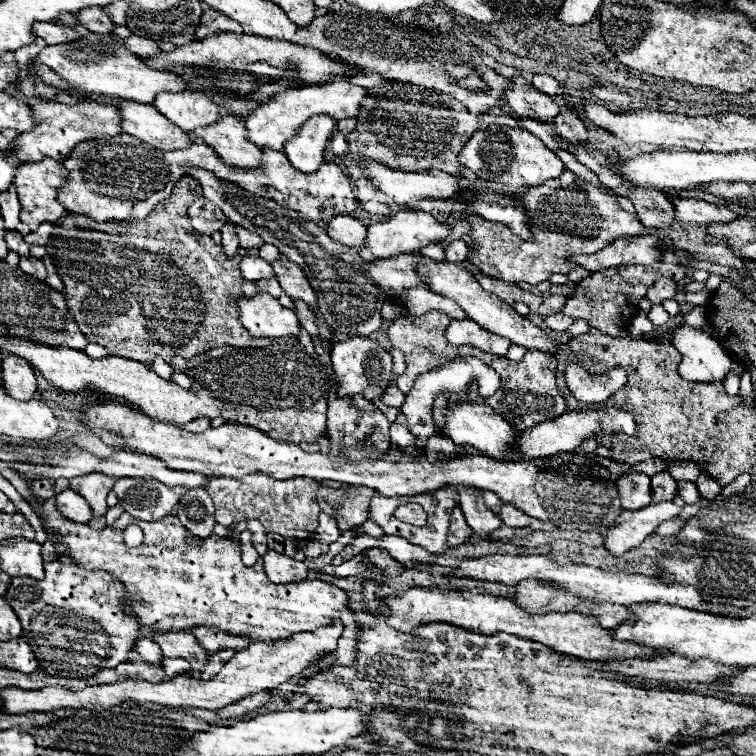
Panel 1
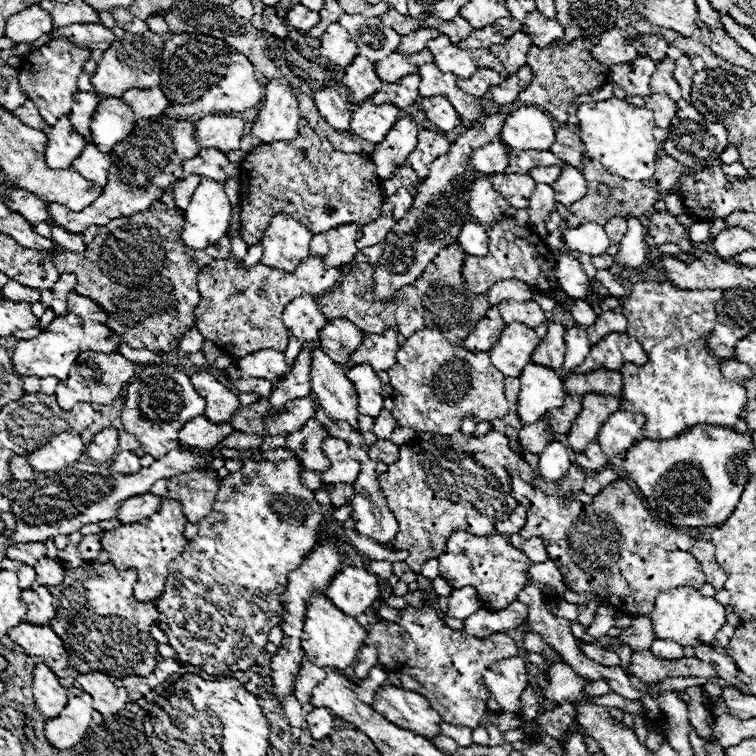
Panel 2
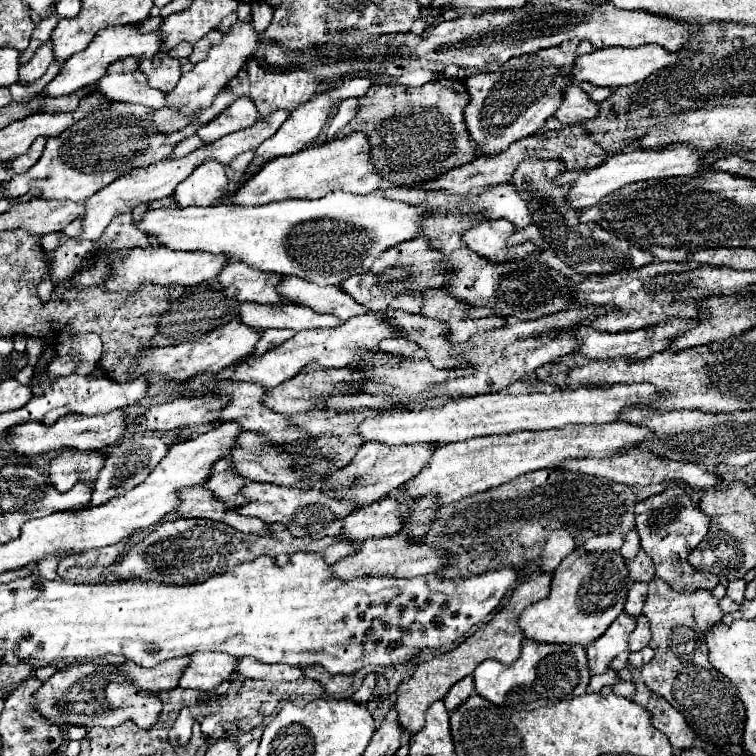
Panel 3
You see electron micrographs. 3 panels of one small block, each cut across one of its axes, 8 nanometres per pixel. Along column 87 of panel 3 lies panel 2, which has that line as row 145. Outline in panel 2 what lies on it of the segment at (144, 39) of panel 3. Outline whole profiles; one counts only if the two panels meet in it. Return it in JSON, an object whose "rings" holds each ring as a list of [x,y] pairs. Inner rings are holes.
{"rings":[[[60,118],[54,126],[44,130],[48,134],[48,146],[46,146],[46,162],[50,168],[70,168],[72,160],[76,160],[88,140],[74,132],[70,118]]]}

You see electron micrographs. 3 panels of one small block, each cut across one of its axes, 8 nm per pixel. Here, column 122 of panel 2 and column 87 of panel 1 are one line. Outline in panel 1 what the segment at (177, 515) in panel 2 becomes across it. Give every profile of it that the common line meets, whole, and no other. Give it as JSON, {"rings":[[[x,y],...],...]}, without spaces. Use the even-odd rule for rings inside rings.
{"rings":[[[34,498],[34,502],[30,506],[38,514],[38,518],[42,520],[42,528],[52,530],[54,534],[60,536],[62,544],[66,544],[66,548],[68,548],[68,550],[64,550],[64,554],[70,556],[78,566],[82,566],[86,570],[104,570],[104,572],[112,574],[118,582],[122,582],[128,592],[138,594],[138,604],[132,608],[132,614],[138,618],[140,628],[150,628],[152,632],[166,632],[166,630],[186,630],[186,628],[208,624],[208,626],[220,628],[228,634],[248,636],[250,640],[264,640],[264,642],[274,640],[276,642],[276,640],[290,638],[296,632],[310,632],[310,630],[316,630],[318,626],[328,626],[328,622],[330,622],[328,616],[332,612],[336,612],[344,620],[346,628],[342,632],[342,638],[338,640],[336,652],[322,658],[318,666],[334,666],[334,664],[352,666],[354,664],[356,638],[358,638],[360,630],[358,630],[356,622],[352,620],[354,612],[346,606],[348,596],[342,590],[338,590],[336,586],[324,584],[320,580],[306,580],[306,582],[296,582],[296,584],[280,584],[280,586],[272,584],[264,574],[262,560],[258,560],[254,566],[242,564],[238,540],[210,536],[210,538],[204,538],[202,546],[188,546],[184,542],[188,530],[178,522],[178,518],[172,518],[172,516],[166,516],[164,520],[158,520],[158,522],[142,522],[130,514],[122,514],[112,526],[108,524],[104,530],[92,530],[88,524],[76,524],[76,522],[70,522],[68,518],[64,518],[62,514],[58,514],[54,498],[50,498],[50,500]],[[130,524],[140,526],[144,532],[144,542],[138,548],[128,548],[124,542],[124,530]]]}

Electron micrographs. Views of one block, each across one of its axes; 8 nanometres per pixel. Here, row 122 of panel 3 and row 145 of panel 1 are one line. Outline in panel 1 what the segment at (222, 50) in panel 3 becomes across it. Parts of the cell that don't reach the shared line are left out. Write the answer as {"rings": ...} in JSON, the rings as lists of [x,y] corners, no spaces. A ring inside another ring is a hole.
{"rings":[[[88,94],[82,96],[82,100],[114,104],[114,108],[120,112],[122,132],[136,136],[158,150],[166,150],[166,152],[180,150],[190,146],[192,142],[190,134],[178,130],[178,126],[168,122],[168,118],[162,118],[162,114],[158,114],[158,110],[154,110],[152,104],[140,104],[134,100],[102,96],[102,94]]]}

